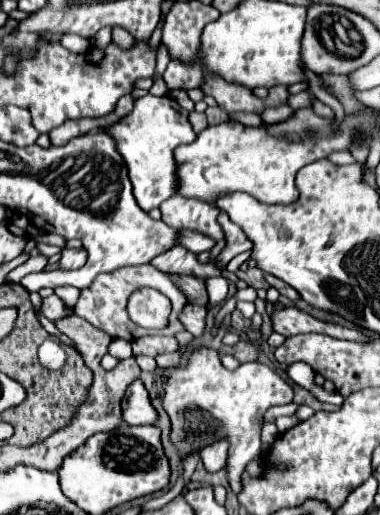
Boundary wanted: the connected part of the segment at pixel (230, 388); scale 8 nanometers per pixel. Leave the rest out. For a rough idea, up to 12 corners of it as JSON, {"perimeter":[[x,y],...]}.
{"perimeter":[[194,347],[160,401],[182,461],[228,441],[228,483],[260,455],[264,413],[292,387]]}

